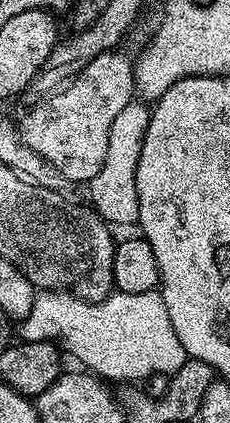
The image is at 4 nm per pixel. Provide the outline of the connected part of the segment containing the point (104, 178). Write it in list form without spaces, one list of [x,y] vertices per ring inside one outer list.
[[[133,101],[116,115],[109,132],[104,166],[88,183],[91,206],[107,224],[116,227],[117,225],[133,226],[138,222],[139,196],[136,195],[136,167],[139,165],[139,153],[150,122],[150,110],[145,102]]]

